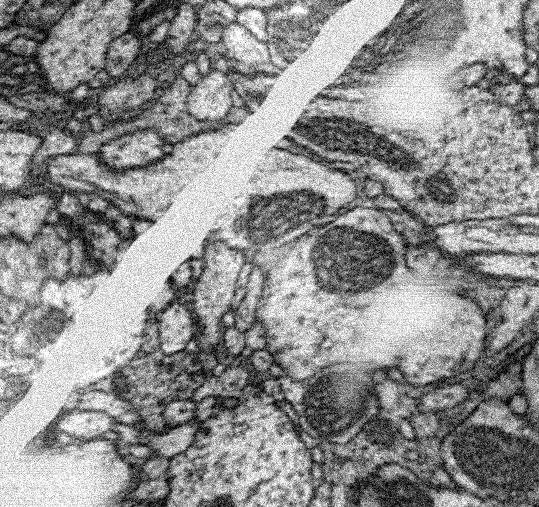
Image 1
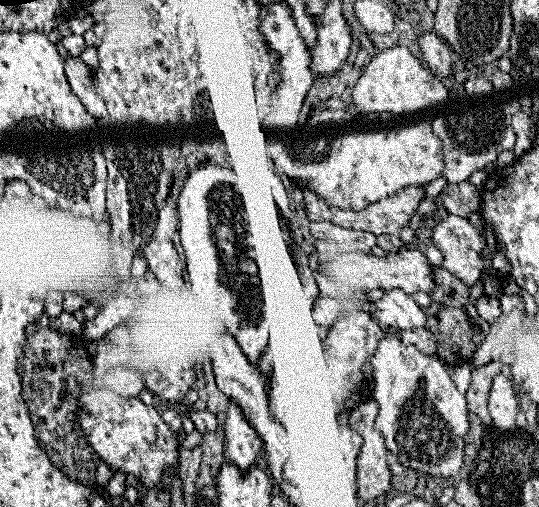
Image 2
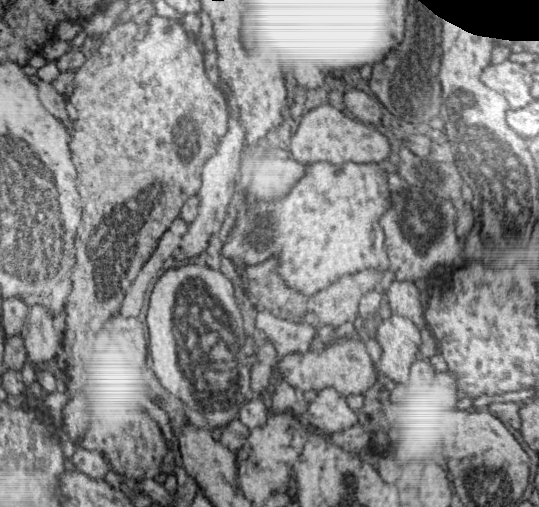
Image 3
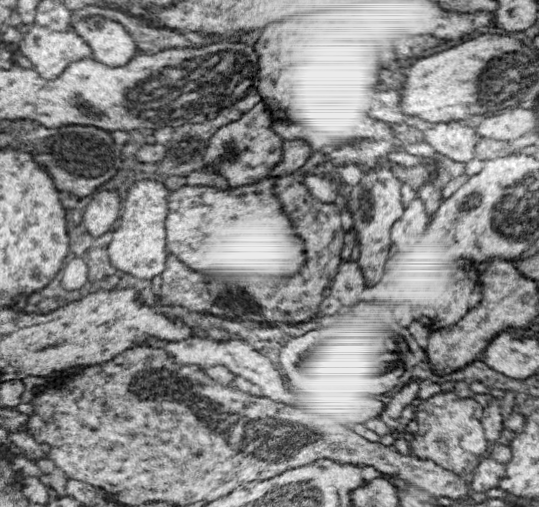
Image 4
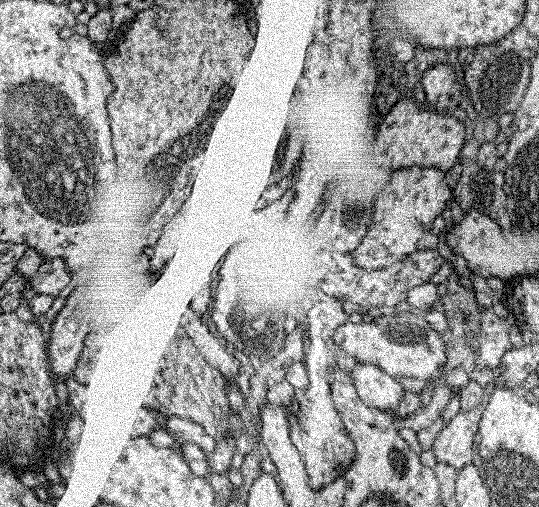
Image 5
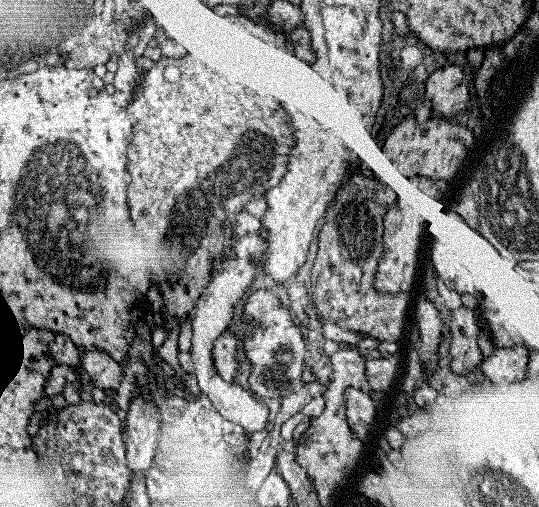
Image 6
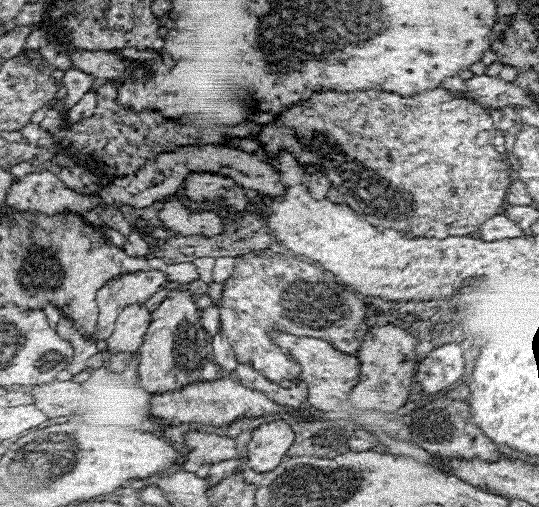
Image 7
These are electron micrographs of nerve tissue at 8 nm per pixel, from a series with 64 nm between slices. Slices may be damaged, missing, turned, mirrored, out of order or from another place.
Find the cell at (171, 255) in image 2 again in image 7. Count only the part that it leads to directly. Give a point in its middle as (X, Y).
(216, 188)

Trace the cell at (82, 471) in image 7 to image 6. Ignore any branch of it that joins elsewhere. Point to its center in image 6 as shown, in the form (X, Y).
(515, 497)

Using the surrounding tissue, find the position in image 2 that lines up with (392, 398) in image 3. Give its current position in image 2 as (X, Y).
(463, 304)

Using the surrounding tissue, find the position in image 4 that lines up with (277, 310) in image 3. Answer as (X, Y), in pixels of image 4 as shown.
(319, 295)

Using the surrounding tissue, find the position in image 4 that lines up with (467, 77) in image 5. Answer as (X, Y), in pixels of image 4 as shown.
(90, 191)

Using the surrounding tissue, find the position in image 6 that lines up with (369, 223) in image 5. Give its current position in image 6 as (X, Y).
(374, 240)

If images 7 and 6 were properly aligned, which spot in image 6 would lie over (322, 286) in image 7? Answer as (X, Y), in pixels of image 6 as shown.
(338, 222)

